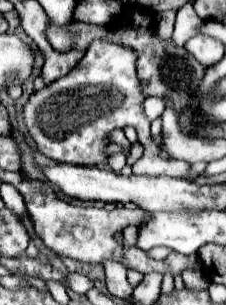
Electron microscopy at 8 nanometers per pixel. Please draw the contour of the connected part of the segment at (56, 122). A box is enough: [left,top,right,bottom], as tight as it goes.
[24,40,192,178]

